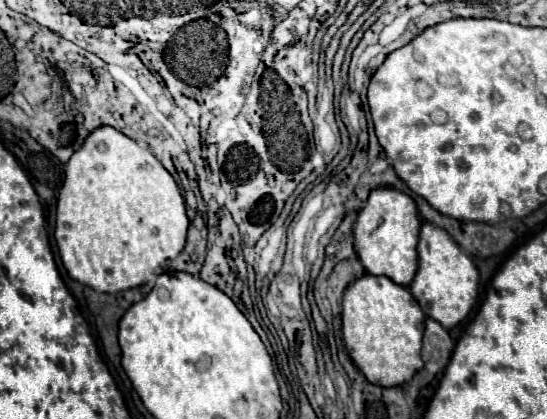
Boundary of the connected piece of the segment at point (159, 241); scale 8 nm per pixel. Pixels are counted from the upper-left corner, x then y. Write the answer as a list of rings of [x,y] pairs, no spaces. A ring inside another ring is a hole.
[[[98,126],[66,164],[66,180],[58,194],[56,226],[56,246],[70,278],[98,292],[122,292],[146,284],[156,268],[180,254],[186,244],[188,218],[180,188],[162,162],[120,130]]]

